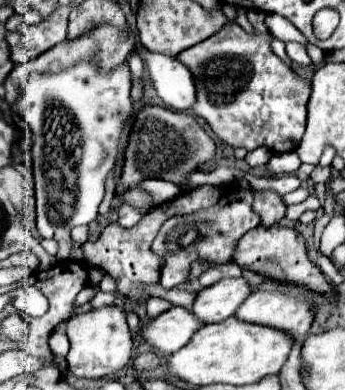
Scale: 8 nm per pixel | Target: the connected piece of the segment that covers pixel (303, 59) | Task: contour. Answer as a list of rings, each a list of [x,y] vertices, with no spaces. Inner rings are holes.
[[[286,43],[286,53],[288,53],[288,57],[290,57],[296,65],[300,65],[300,67],[310,67],[310,65],[312,65],[306,49],[304,49],[302,45],[298,45],[298,43]]]

